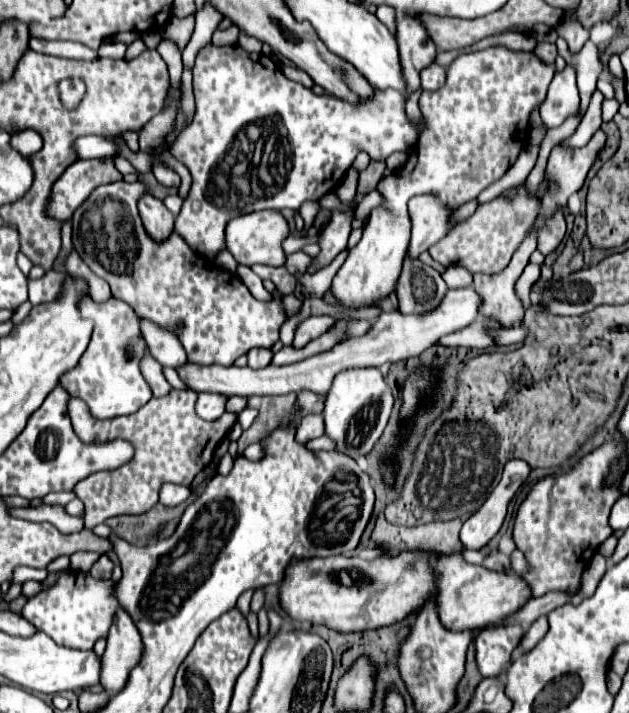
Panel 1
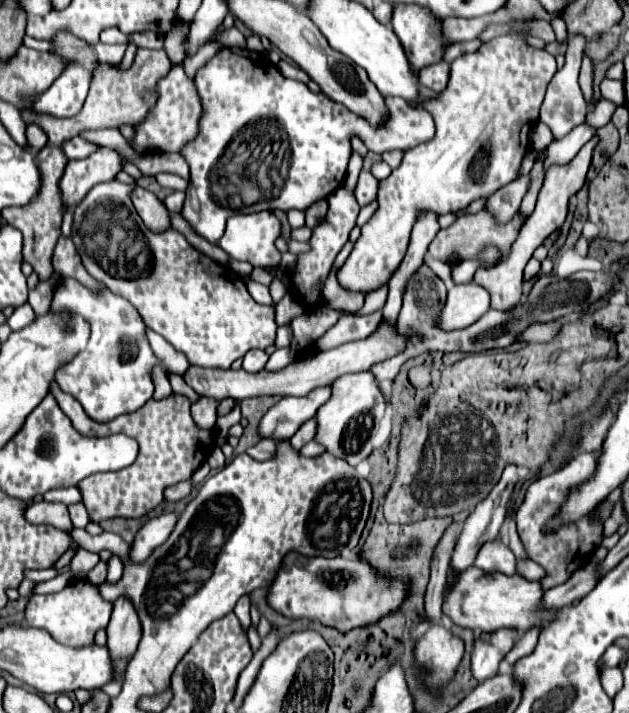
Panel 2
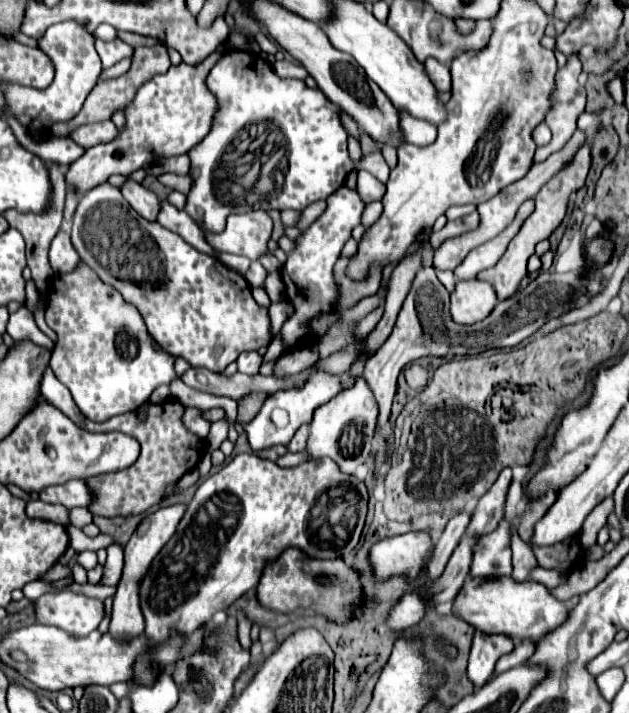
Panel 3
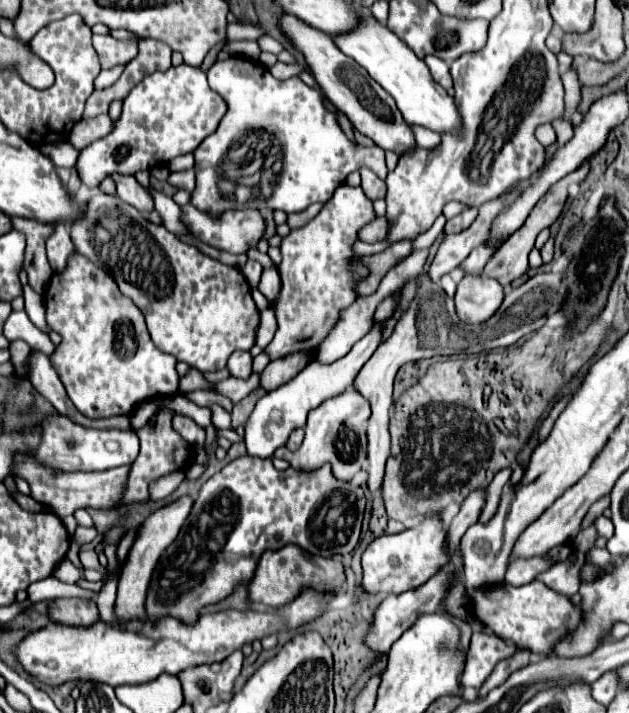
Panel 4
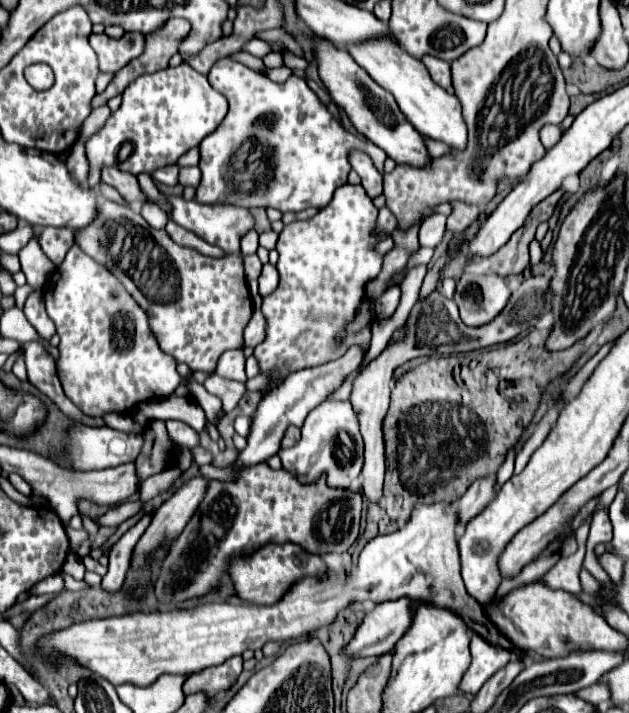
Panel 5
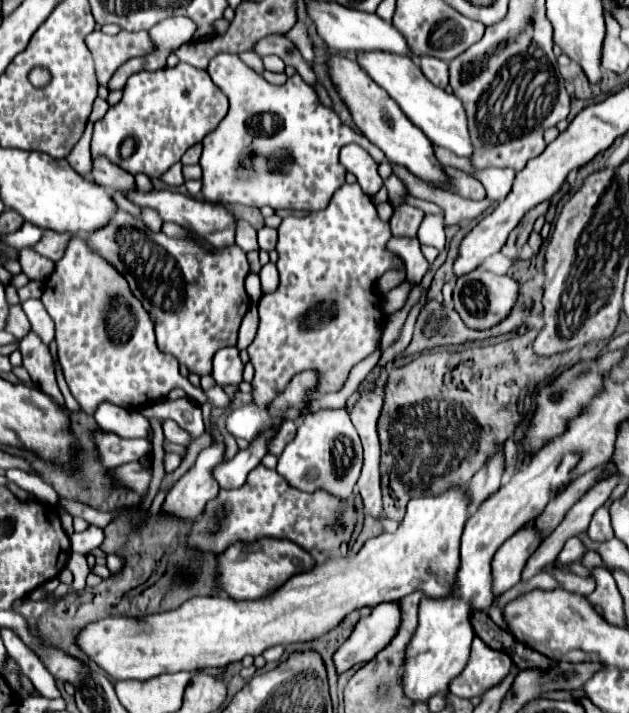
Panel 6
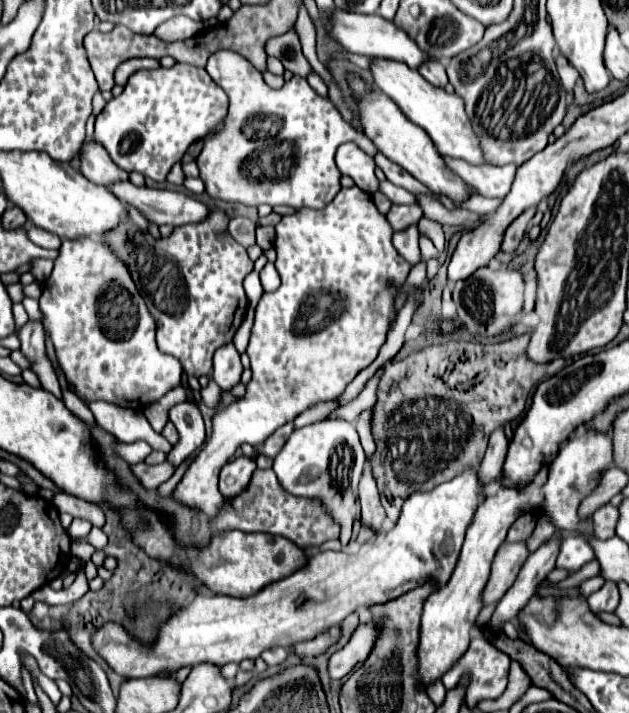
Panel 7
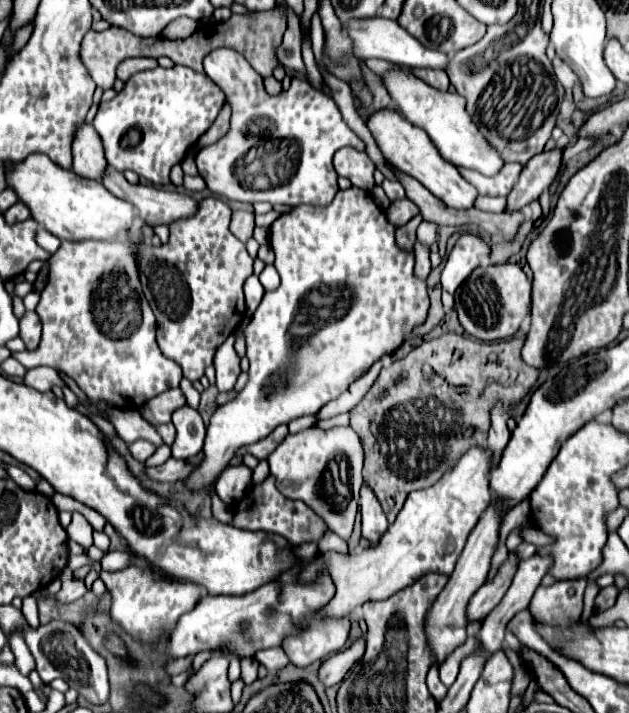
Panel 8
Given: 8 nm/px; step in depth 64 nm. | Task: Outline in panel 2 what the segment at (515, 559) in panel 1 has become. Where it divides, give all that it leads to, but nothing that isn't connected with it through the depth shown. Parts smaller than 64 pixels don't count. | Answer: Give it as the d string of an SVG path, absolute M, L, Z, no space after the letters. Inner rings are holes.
M530 559L517 561L516 573L532 581L539 581L546 575L544 569Z

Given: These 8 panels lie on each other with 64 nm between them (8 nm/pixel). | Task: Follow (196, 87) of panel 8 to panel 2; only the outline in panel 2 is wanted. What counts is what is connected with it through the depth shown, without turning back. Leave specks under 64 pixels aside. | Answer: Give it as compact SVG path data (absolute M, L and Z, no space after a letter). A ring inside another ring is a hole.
M182 64L172 66L168 76L158 80L154 94L156 94L154 106L148 110L148 114L138 124L134 124L134 138L128 140L128 144L138 154L146 154L146 152L154 152L154 150L158 150L158 152L180 152L188 142L192 142L198 136L200 120L204 114L202 98L198 94L194 78L190 78L184 72ZM100 146L88 158L70 160L60 180L60 188L64 190L64 204L74 206L96 184L114 180L114 176L124 168L126 162L128 160L120 152L104 146Z

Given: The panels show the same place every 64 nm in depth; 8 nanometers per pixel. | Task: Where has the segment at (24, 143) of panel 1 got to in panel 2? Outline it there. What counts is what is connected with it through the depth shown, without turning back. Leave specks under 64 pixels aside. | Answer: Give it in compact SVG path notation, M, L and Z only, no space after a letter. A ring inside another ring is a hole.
M30 124L30 126L26 128L26 138L28 138L28 142L30 142L30 146L32 146L34 150L44 148L46 142L48 142L44 130L42 130L40 126L36 126L36 124Z

